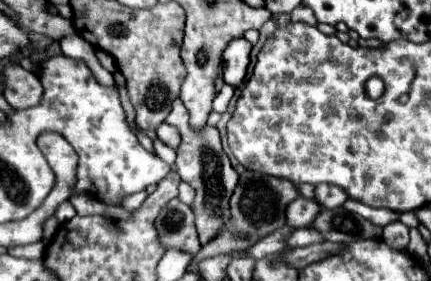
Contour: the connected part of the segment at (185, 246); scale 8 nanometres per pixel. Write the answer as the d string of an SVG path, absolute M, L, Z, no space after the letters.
M172 199L156 219L156 231L166 249L182 249L192 255L200 251L198 233L194 227L194 215L180 199Z

